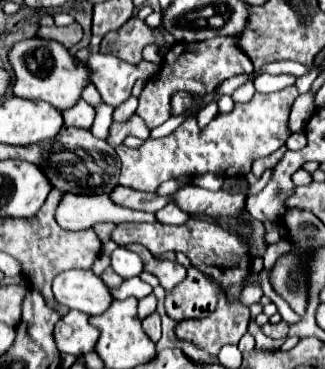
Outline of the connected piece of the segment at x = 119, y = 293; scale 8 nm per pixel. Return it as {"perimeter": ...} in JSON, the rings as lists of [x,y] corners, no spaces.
{"perimeter":[[[128,278],[128,280],[124,280],[124,284],[120,288],[112,288],[112,296],[116,300],[126,300],[130,296],[134,296],[134,298],[140,300],[140,298],[148,296],[150,292],[152,292],[152,286],[146,284],[146,282],[142,282],[140,278]]]}

